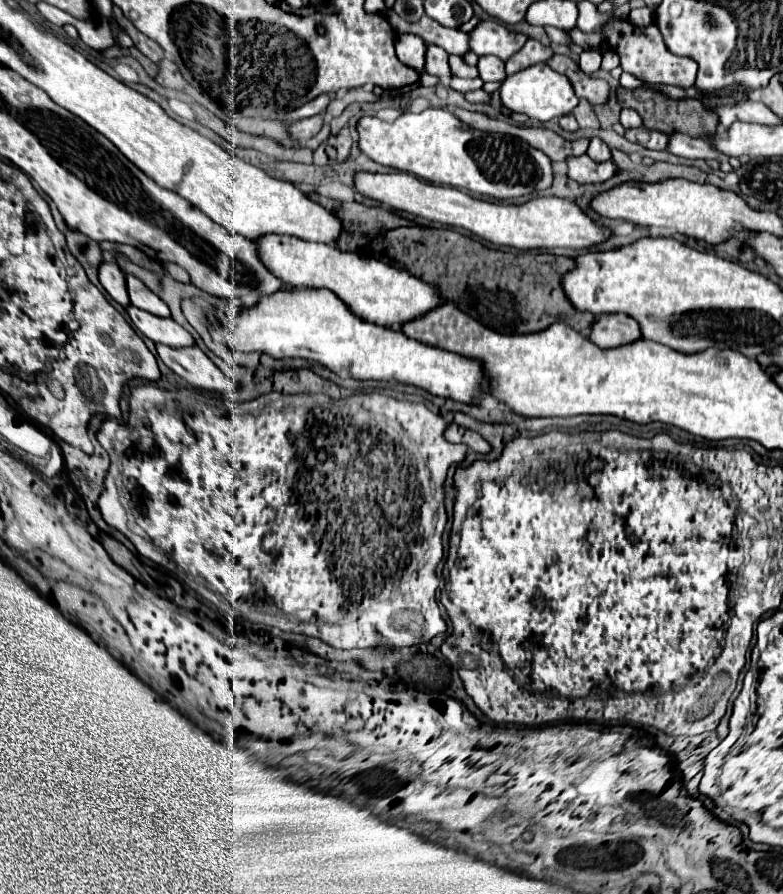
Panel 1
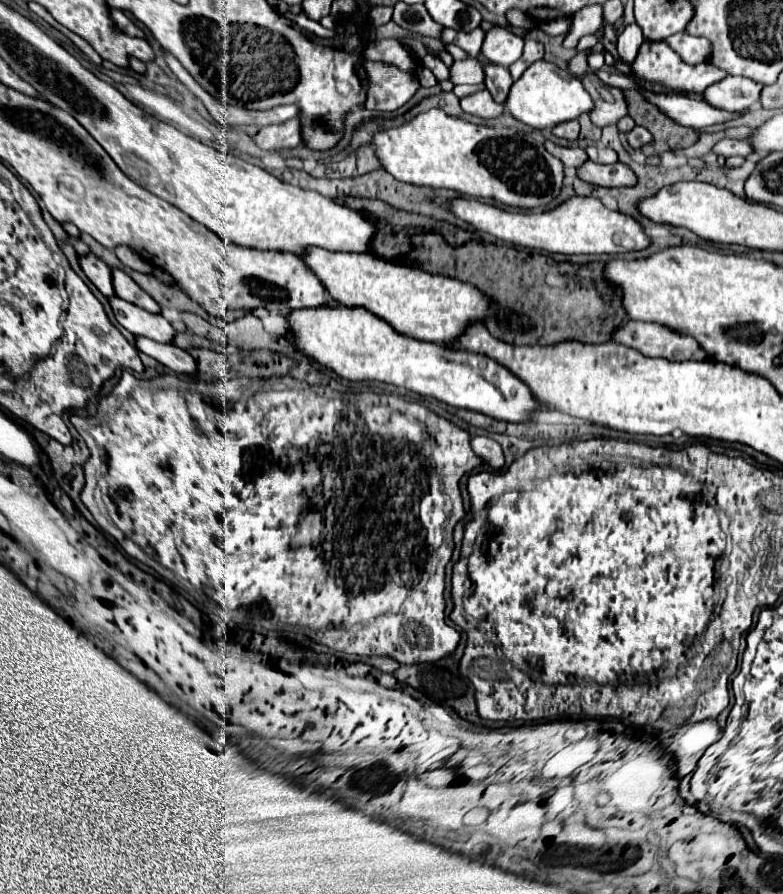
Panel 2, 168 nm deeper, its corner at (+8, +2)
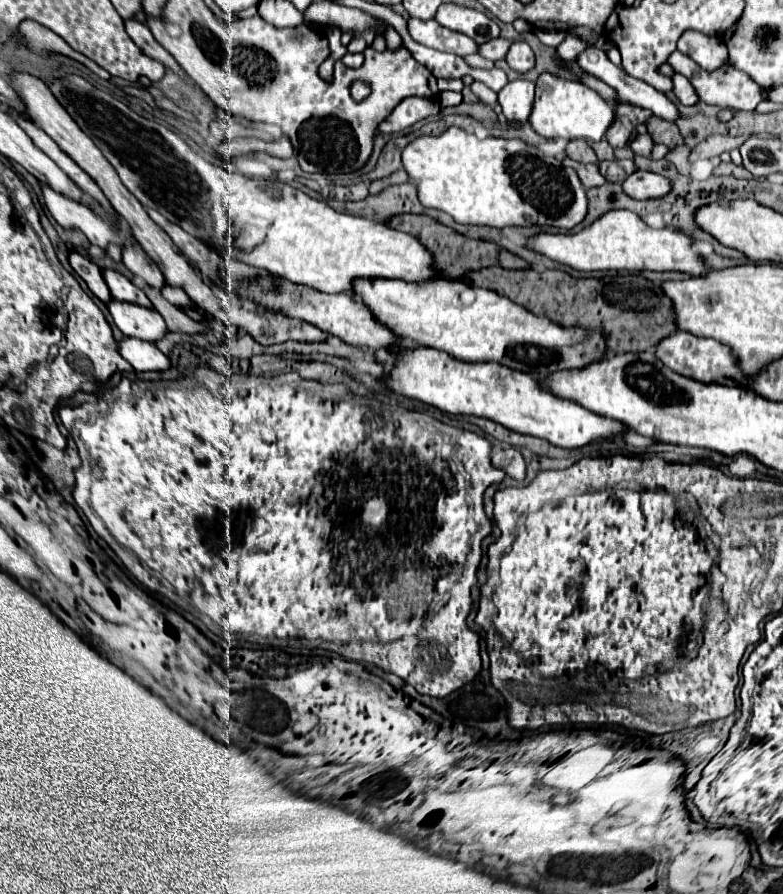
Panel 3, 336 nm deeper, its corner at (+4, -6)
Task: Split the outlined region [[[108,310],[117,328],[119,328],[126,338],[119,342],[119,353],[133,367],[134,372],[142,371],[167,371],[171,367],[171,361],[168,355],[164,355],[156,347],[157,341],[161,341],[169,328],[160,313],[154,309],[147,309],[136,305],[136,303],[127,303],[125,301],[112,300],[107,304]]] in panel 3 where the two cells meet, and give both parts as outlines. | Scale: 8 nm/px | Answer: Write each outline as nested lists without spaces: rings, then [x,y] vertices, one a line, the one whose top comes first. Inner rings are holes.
[[[116,300],[107,304],[107,308],[115,325],[126,337],[135,337],[156,344],[170,332],[157,310]]]
[[[126,337],[119,342],[119,353],[133,367],[134,372],[167,371],[171,367],[168,355],[164,355],[156,344],[135,337]]]

